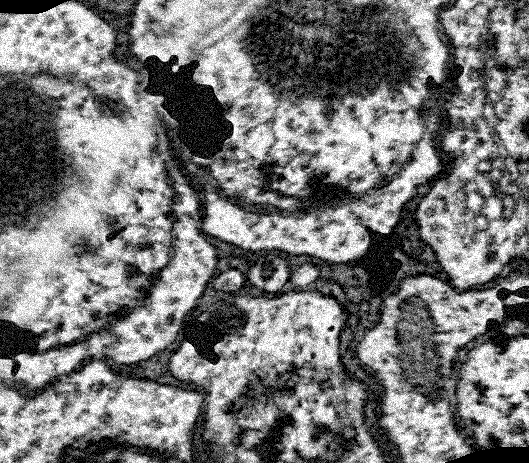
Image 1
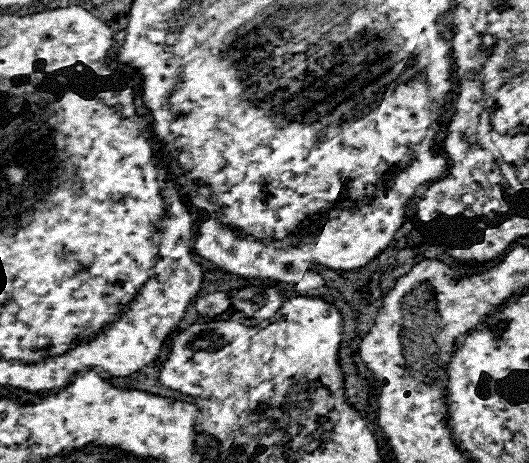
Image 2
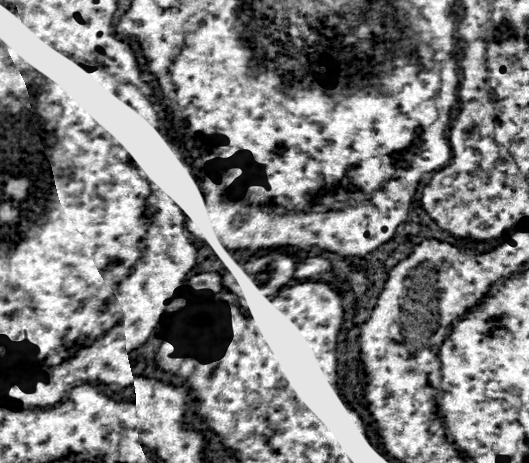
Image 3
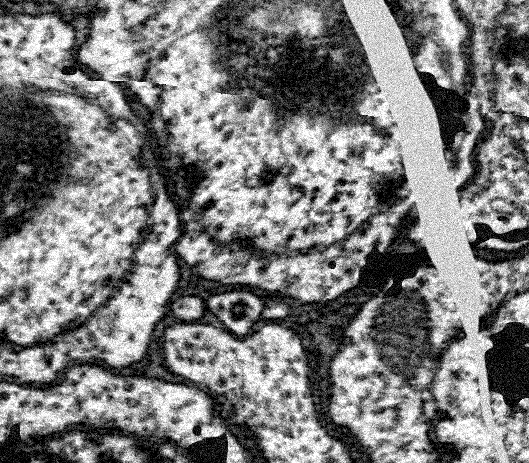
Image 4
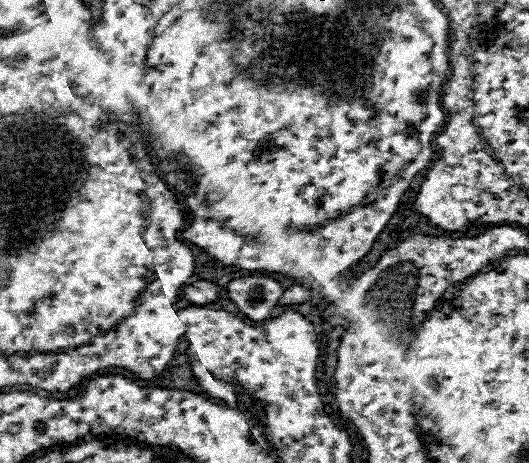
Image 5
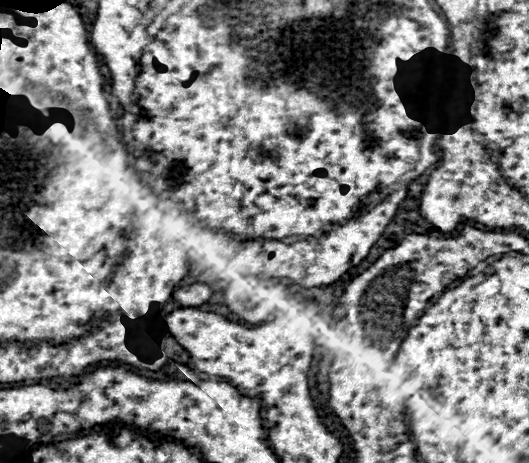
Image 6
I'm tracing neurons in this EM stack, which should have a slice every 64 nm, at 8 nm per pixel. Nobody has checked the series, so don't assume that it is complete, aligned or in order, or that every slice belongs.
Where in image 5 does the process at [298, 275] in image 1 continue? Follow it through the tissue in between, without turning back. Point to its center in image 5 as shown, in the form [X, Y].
[295, 295]

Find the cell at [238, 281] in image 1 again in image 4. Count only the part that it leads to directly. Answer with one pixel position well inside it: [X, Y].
[190, 308]

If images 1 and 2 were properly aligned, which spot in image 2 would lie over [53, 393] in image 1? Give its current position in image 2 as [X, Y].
[46, 408]

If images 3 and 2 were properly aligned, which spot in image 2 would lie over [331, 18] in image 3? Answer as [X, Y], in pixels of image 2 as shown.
[327, 47]

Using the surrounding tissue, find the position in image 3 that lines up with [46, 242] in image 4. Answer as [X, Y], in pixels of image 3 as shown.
[48, 258]

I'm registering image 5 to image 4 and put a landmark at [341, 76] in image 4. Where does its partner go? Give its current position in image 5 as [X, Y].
[354, 52]

